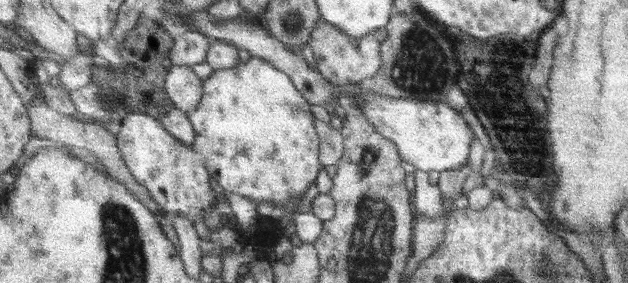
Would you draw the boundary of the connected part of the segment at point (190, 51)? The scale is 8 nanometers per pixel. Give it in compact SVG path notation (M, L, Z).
M196 30L181 34L175 41L170 53L173 65L192 67L207 62L214 40Z

